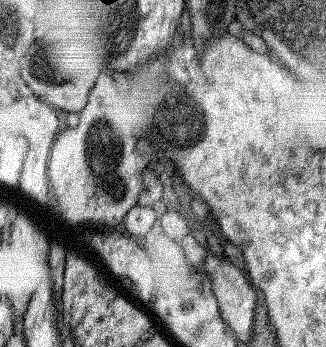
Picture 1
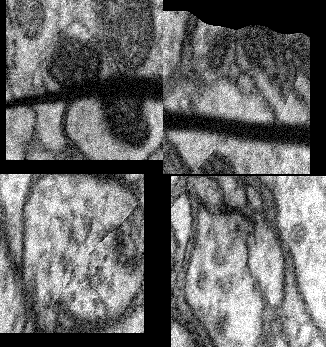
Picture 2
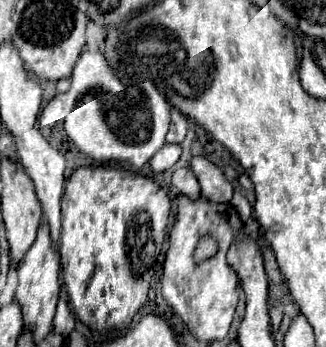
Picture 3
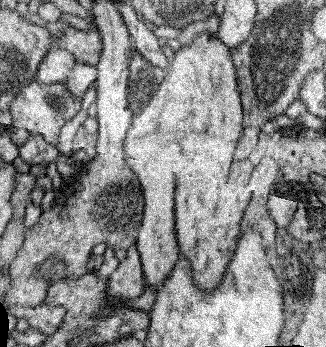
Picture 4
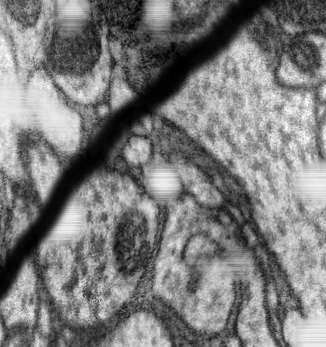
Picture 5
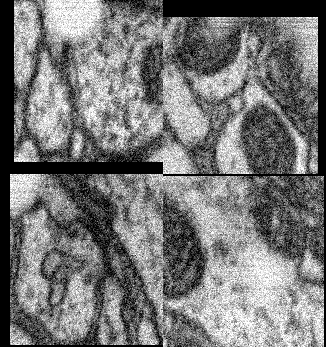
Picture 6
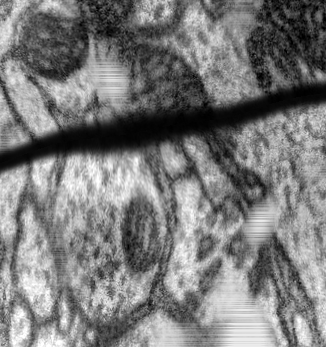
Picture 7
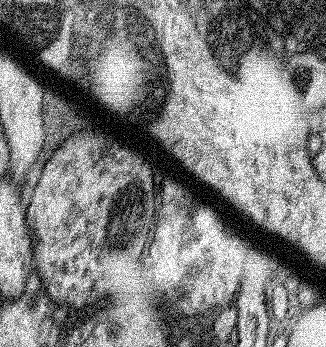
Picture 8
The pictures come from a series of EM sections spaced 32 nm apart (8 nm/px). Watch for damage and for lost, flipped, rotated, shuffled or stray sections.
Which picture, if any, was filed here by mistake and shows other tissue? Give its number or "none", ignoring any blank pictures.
4

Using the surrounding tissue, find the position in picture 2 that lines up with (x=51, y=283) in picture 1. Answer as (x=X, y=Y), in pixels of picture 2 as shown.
(x=9, y=262)

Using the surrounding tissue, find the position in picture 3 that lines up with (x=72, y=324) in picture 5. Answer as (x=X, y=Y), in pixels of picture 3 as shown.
(x=87, y=322)

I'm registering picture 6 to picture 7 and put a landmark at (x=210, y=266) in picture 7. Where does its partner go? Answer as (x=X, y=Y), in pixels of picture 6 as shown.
(x=57, y=281)

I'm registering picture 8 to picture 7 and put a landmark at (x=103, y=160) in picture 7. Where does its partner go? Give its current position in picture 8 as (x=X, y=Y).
(x=102, y=161)

